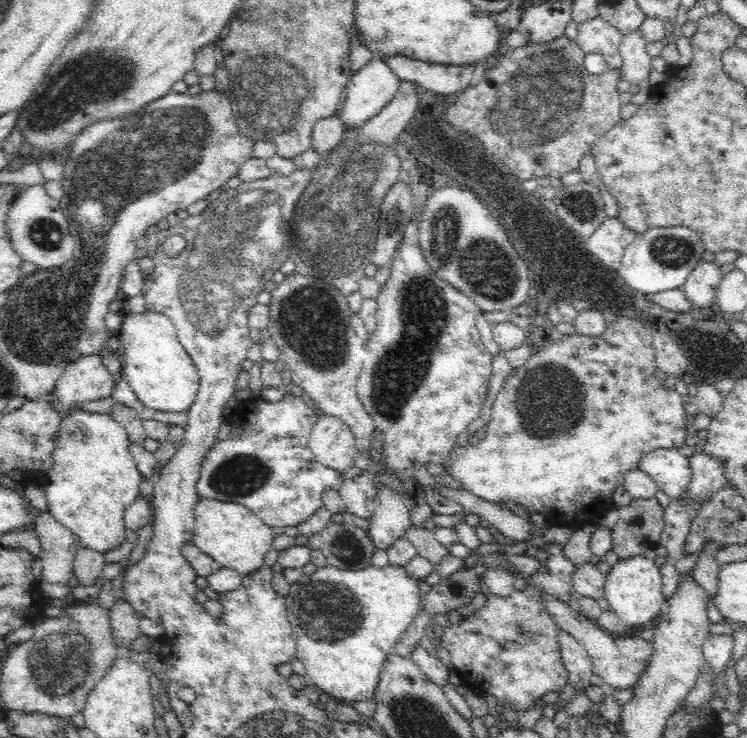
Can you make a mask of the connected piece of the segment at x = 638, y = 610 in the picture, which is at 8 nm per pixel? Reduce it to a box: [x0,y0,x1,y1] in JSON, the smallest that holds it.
[603,555,664,626]

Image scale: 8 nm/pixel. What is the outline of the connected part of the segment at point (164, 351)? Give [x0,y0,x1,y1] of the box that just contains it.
[116,310,199,412]

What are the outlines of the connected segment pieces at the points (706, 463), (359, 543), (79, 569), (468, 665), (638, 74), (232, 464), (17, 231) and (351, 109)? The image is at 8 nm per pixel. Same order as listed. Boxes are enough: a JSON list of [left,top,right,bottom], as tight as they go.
[[675,454,724,507],[306,522,372,570],[73,546,104,586],[440,551,575,715],[618,31,651,88],[196,391,345,528],[6,184,75,269],[338,57,401,126]]

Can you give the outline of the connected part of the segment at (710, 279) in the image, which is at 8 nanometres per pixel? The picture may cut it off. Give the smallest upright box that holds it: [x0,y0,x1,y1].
[682,261,722,308]

